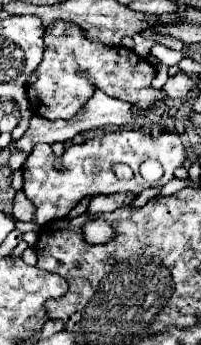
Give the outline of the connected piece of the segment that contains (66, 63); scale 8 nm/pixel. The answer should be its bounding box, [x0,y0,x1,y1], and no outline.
[27,23,165,121]

